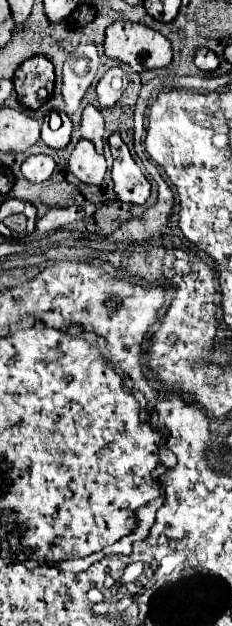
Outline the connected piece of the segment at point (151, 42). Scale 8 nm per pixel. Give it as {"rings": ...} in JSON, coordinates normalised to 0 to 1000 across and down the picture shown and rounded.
{"rings":[[[491,35],[457,45],[448,83],[474,93],[509,93],[578,115],[724,105],[741,96],[741,77],[724,61],[690,51],[569,35]]]}

